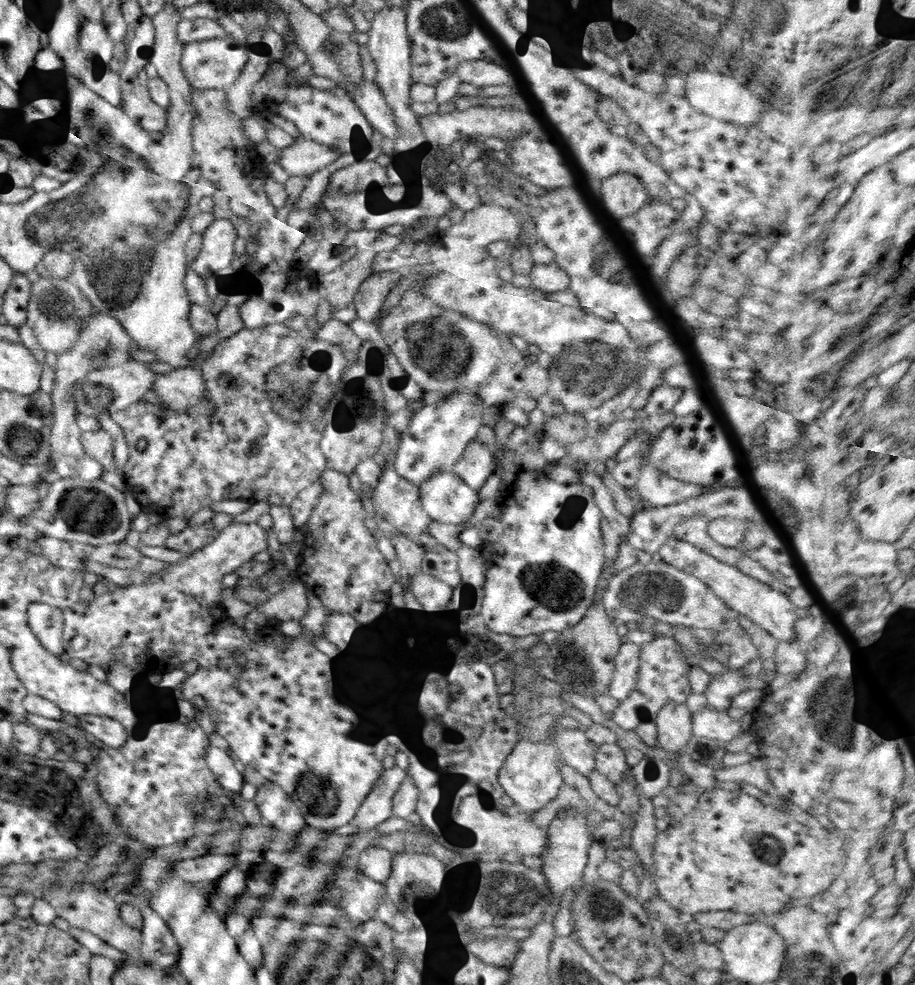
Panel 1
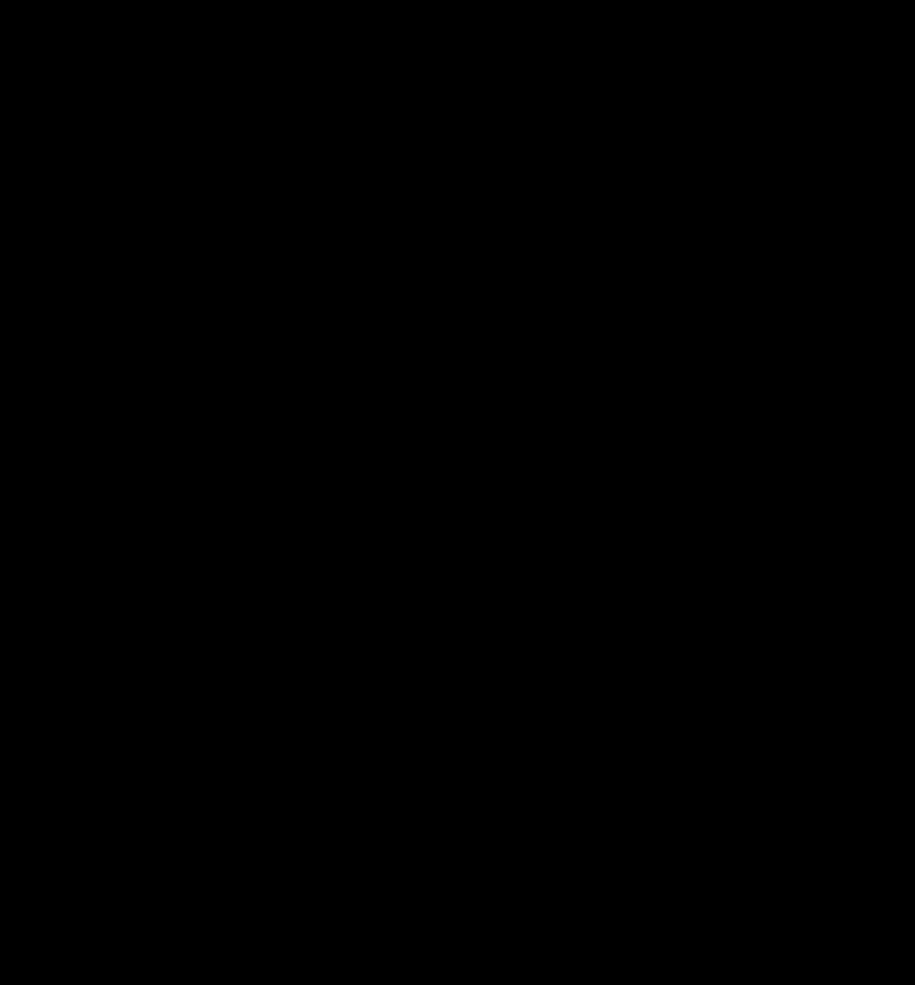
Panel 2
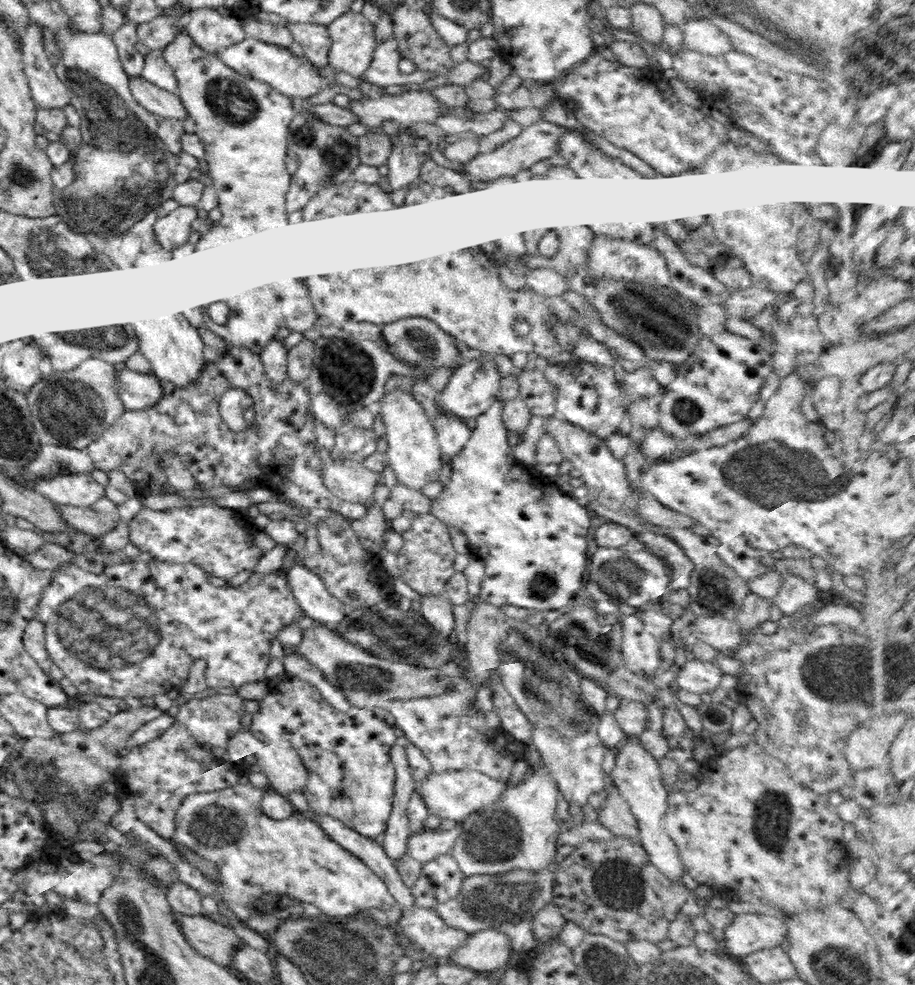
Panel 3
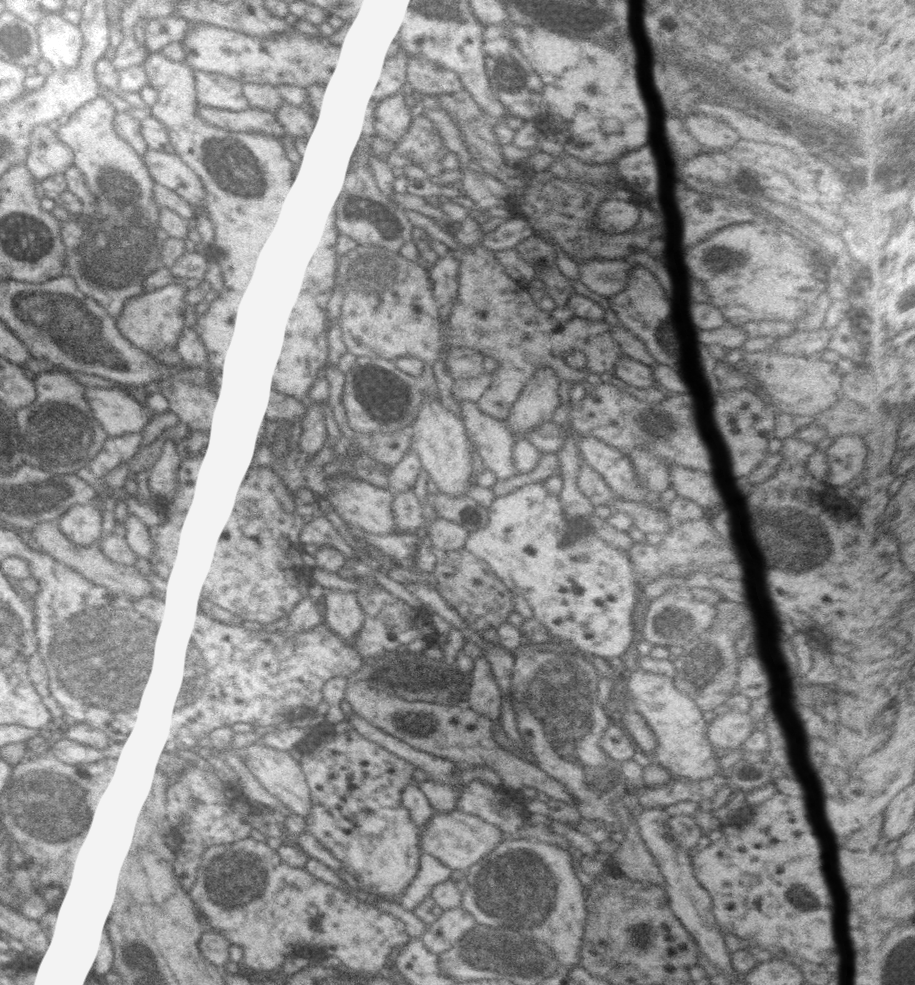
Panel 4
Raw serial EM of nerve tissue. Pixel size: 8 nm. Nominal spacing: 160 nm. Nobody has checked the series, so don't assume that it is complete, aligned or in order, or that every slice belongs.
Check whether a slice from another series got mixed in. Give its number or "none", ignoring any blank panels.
none

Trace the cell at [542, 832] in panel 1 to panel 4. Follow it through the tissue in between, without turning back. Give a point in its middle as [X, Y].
[459, 840]

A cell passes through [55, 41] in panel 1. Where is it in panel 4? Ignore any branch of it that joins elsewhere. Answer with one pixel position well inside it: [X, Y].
[167, 169]

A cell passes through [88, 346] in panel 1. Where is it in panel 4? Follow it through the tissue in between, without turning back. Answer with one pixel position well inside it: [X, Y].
[83, 525]

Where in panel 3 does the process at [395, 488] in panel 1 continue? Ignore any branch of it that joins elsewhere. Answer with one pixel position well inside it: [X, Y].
[349, 480]

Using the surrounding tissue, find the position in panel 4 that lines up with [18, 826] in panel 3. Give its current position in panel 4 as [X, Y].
[24, 860]

